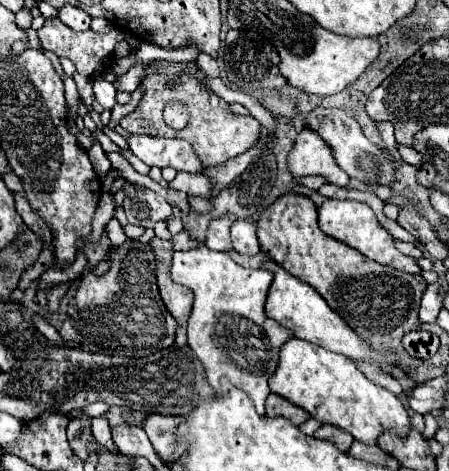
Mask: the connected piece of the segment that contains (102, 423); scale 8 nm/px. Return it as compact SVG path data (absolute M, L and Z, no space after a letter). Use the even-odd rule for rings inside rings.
M102 415L92 419L92 432L98 434L98 422L99 436L94 436L97 443L101 446L107 447L111 452L117 453L116 446L112 440L111 428L106 416Z

